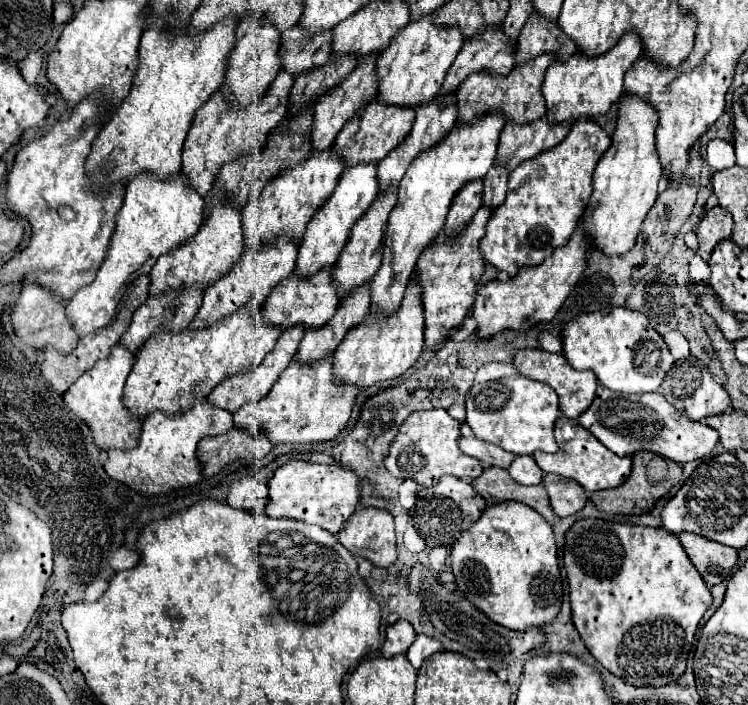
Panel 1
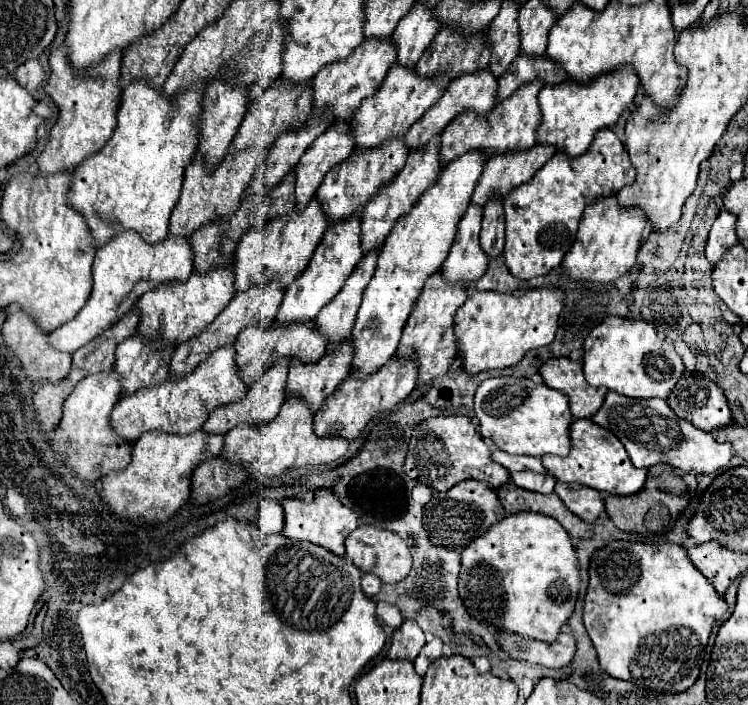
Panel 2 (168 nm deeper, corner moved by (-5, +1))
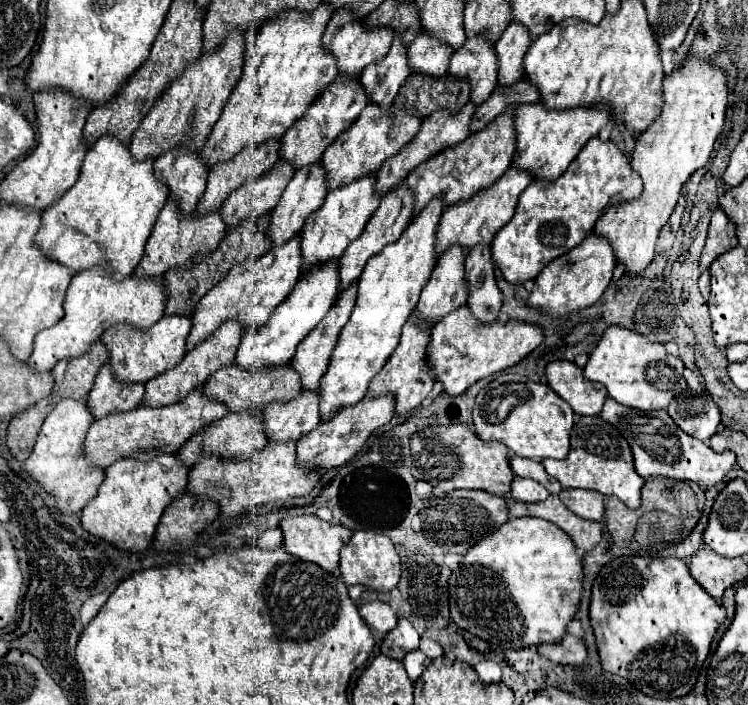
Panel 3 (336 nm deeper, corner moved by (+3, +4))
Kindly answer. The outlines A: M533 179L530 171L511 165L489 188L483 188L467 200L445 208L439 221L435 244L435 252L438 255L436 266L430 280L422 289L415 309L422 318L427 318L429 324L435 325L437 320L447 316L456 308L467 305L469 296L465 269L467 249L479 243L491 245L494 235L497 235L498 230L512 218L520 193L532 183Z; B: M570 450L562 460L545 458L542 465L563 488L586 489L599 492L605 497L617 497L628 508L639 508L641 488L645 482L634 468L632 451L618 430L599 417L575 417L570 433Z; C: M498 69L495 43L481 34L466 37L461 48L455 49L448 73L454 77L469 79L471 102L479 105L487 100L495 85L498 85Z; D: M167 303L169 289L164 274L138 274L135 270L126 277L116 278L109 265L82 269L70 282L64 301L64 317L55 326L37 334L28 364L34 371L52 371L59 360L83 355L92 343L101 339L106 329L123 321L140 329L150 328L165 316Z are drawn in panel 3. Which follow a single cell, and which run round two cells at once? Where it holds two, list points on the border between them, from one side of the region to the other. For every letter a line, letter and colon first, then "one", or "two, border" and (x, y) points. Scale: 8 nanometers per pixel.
A: two, border (466, 249), (455, 243), (438, 256)
B: one
C: one
D: one

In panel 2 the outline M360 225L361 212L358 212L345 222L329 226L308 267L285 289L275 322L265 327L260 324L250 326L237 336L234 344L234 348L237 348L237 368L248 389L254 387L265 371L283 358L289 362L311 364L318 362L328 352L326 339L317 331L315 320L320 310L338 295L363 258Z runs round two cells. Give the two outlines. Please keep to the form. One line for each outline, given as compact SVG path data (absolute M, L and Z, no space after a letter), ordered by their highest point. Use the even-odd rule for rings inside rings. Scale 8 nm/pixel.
M358 212L353 218L327 228L308 267L285 289L282 303L275 315L277 325L315 321L320 310L333 301L335 295L338 295L346 283L346 279L350 277L351 272L363 258L360 244L360 225L361 212Z
M315 321L287 325L277 325L273 322L265 327L260 324L250 326L237 336L234 348L237 348L238 372L241 372L241 379L245 380L248 389L254 387L254 384L265 375L265 371L283 358L289 362L311 364L318 362L328 352L326 339L317 331Z

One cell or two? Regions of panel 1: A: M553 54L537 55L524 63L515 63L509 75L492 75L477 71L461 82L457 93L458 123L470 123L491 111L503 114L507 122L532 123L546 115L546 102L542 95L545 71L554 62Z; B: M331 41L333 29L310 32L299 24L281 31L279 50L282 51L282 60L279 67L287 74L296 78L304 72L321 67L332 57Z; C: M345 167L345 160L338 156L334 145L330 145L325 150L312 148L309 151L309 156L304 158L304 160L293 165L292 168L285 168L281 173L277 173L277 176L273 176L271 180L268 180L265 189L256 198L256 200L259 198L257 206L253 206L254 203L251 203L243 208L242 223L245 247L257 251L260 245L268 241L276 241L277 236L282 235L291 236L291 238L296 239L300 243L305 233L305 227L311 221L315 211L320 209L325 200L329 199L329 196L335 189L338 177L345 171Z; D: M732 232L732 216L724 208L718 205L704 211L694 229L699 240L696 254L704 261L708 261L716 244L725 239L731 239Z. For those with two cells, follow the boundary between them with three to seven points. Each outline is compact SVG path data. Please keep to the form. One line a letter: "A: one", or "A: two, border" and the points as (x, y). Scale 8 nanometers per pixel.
A: one
B: one
C: one
D: one

